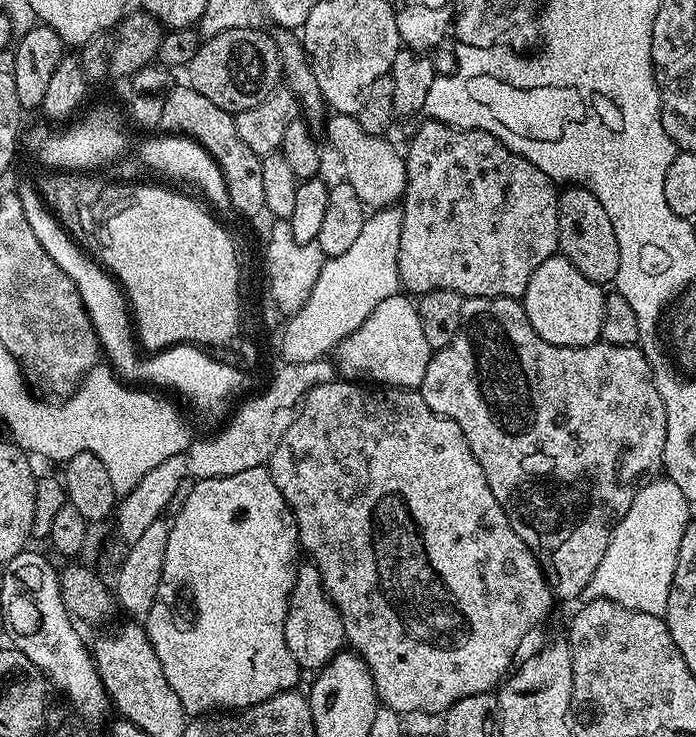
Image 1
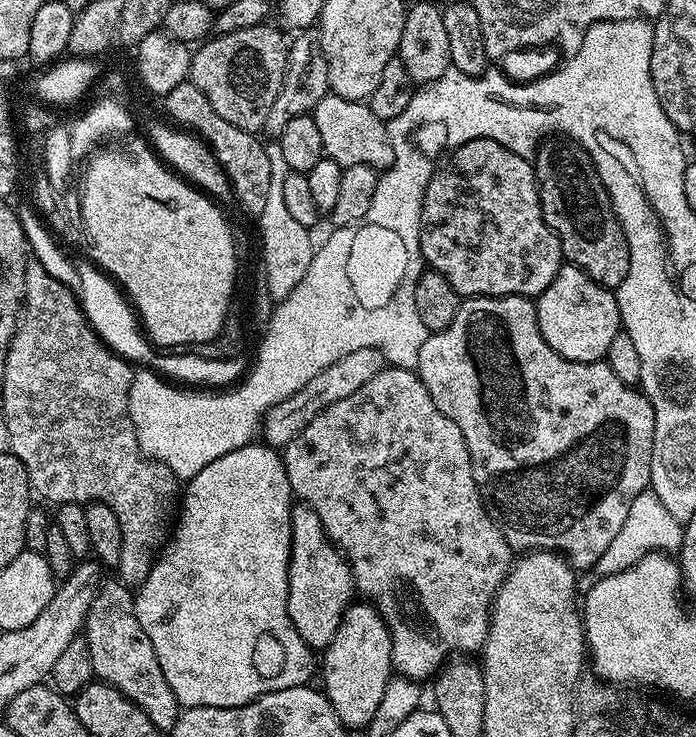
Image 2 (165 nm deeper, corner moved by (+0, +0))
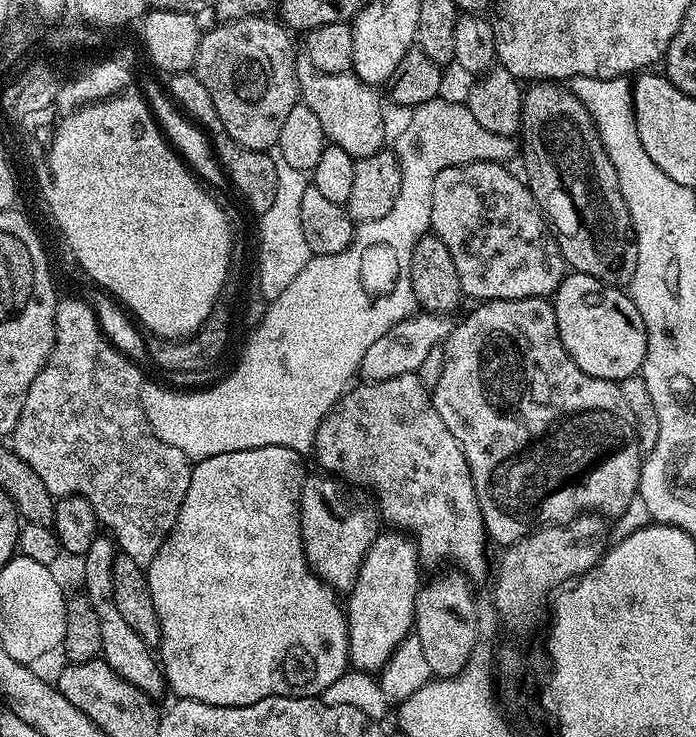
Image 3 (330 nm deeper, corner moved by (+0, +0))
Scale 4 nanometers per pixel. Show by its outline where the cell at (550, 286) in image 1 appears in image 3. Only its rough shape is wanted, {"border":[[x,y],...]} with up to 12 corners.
{"border":[[569,271],[551,302],[578,370],[619,382],[648,349],[623,287]]}

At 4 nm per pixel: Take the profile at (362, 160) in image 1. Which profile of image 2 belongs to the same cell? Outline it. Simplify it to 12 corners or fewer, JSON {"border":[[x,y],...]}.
{"border":[[326,95],[310,115],[327,159],[387,170],[388,126],[363,100]]}

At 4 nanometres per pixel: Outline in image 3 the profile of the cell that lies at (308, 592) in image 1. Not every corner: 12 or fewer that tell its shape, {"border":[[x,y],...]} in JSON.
{"border":[[331,474],[305,475],[302,546],[337,593],[358,582],[382,521]]}

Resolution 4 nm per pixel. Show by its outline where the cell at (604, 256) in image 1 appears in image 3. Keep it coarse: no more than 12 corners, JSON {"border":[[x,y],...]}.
{"border":[[523,89],[523,175],[565,265],[631,285],[636,232],[592,115]]}

